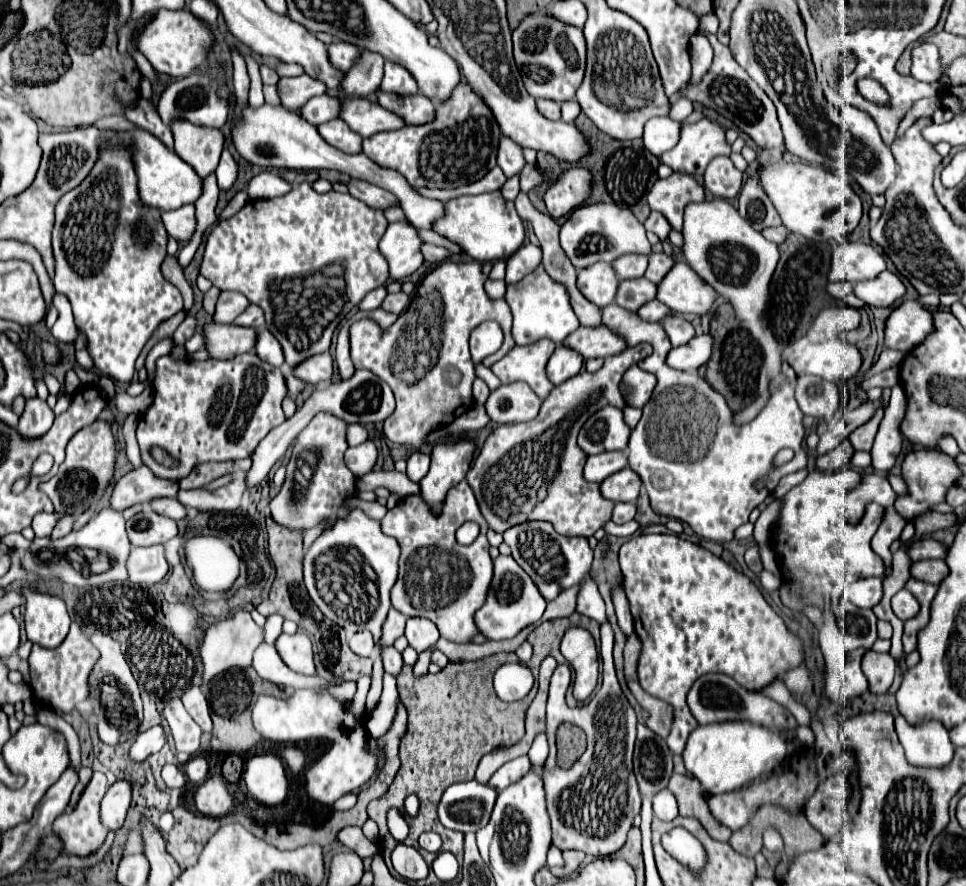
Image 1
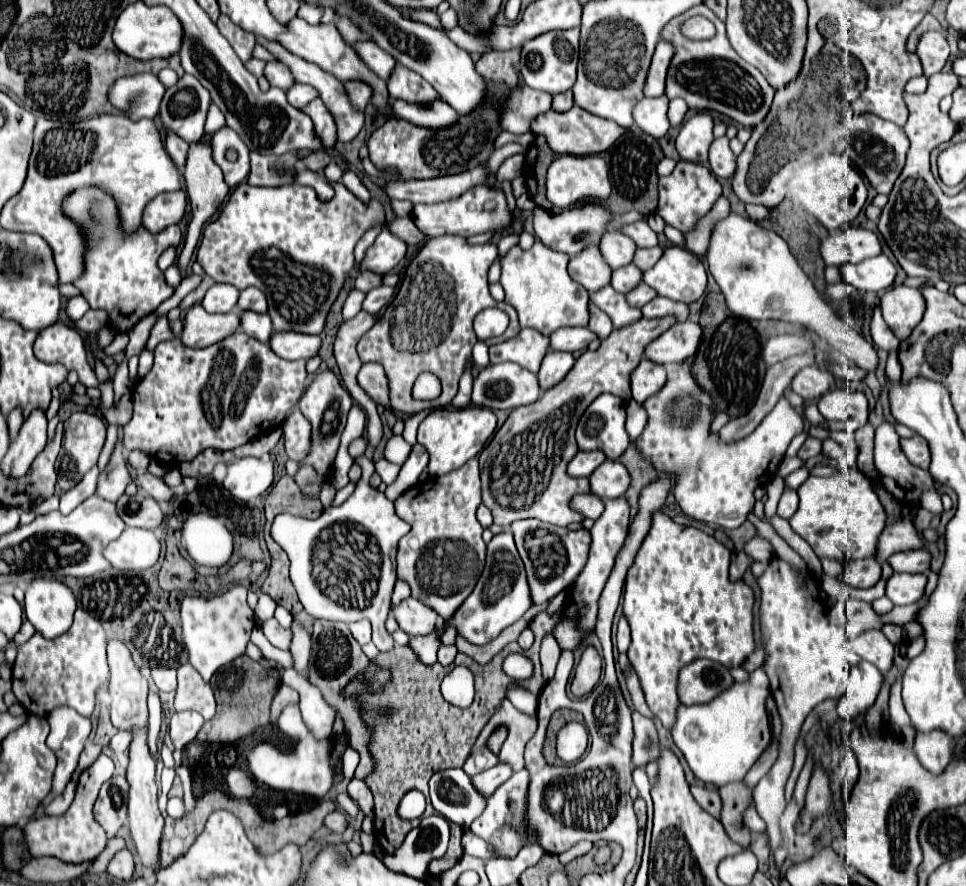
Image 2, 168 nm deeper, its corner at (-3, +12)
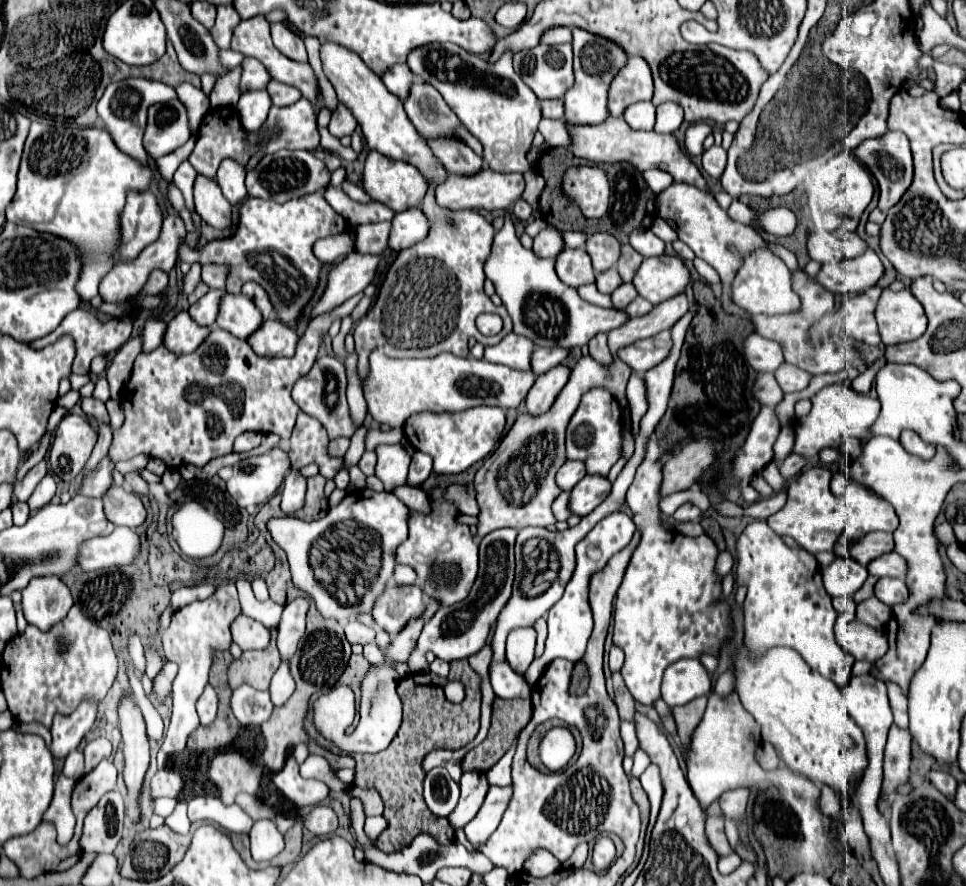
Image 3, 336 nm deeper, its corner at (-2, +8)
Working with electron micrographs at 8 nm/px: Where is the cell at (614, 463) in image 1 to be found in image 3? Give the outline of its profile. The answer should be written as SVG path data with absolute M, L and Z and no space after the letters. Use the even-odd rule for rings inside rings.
M567 461L557 473L557 483L563 491L571 491L585 475L587 475L587 471L581 461Z

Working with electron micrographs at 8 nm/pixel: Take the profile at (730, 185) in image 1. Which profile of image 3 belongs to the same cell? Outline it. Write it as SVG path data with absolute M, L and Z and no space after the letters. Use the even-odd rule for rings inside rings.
M713 145L711 149L707 149L707 151L703 153L703 169L705 169L711 177L719 179L719 177L723 175L723 171L725 171L725 165L727 165L727 151L725 151L723 147Z

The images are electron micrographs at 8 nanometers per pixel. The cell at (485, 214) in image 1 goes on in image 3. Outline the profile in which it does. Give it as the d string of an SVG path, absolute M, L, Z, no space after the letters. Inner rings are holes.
M411 207L407 211L401 211L395 215L393 223L393 231L391 231L391 243L389 247L395 251L407 249L415 243L419 243L421 239L425 239L433 227L431 219L419 209L419 207Z

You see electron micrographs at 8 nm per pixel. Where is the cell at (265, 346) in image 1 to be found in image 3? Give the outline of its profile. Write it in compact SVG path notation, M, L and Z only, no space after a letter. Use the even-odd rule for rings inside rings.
M225 293L217 325L239 339L249 339L263 323L263 317L255 303L245 295L231 295Z

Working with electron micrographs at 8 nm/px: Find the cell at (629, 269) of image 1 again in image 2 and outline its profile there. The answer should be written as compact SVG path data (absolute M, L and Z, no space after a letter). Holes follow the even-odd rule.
M606 233L600 241L600 251L604 261L612 269L618 269L632 263L636 243L632 243L632 239L628 239L624 233Z

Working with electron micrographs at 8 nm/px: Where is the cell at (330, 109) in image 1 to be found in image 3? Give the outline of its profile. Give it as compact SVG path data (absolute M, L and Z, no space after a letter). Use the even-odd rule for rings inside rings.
M271 81L267 85L267 91L269 91L271 101L273 101L275 107L293 105L293 103L297 103L303 97L297 87L291 87L291 85L285 85L285 83L279 83L279 81Z

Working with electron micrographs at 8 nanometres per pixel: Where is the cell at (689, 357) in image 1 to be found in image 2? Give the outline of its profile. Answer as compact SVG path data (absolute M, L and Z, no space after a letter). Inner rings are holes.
M676 323L644 349L644 357L658 365L682 363L696 353L700 337L702 333L698 323Z

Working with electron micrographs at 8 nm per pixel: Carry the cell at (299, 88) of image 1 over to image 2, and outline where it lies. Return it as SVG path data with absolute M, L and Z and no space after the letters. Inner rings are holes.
M268 61L268 63L266 63L266 67L264 67L264 77L268 79L270 87L280 87L280 89L284 89L284 91L288 91L288 89L292 87L292 83L294 83L290 69L288 69L286 65L278 63L278 61Z

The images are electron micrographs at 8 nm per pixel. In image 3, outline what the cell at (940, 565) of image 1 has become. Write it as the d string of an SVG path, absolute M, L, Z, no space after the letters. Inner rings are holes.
M895 551L875 559L867 569L871 571L871 575L877 577L899 577L899 579L907 577L907 561Z

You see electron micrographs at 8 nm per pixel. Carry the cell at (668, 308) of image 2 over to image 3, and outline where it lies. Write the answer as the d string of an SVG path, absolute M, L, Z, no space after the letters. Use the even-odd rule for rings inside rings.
M637 297L635 301L631 301L631 305L627 305L625 311L629 317L641 317L641 315L647 315L651 309L653 309L653 305L647 303L647 299Z

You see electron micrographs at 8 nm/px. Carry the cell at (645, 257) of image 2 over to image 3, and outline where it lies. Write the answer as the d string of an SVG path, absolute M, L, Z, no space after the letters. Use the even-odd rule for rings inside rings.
M623 245L621 247L621 259L619 259L619 263L617 263L617 271L619 271L619 275L621 275L621 279L625 281L625 283L631 283L633 281L633 277L635 277L635 273L637 273L637 269L639 269L639 265L643 263L643 255L639 255L631 245Z

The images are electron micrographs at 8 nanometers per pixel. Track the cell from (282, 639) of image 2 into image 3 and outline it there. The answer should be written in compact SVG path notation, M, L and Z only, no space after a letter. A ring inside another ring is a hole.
M239 615L231 625L233 641L243 649L267 649L271 643L271 633L259 621Z

